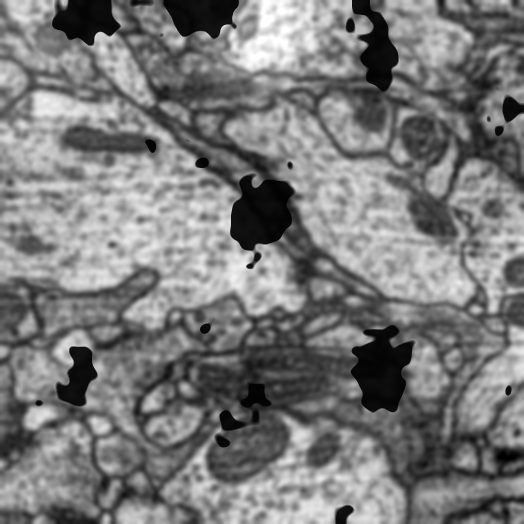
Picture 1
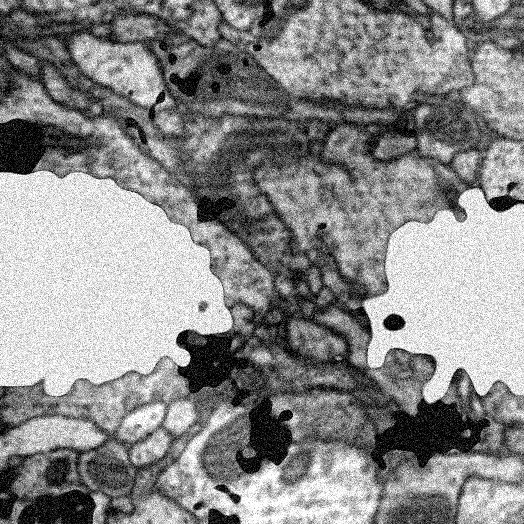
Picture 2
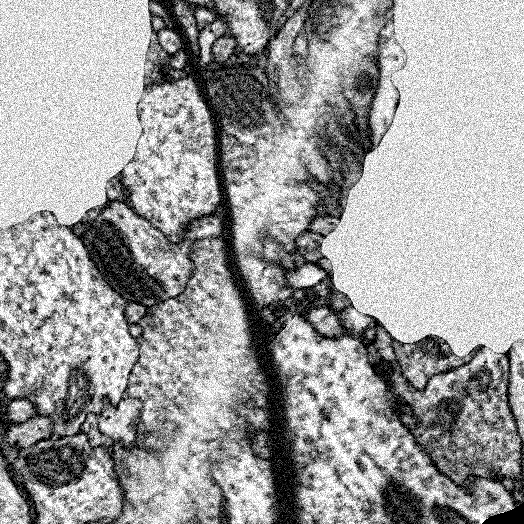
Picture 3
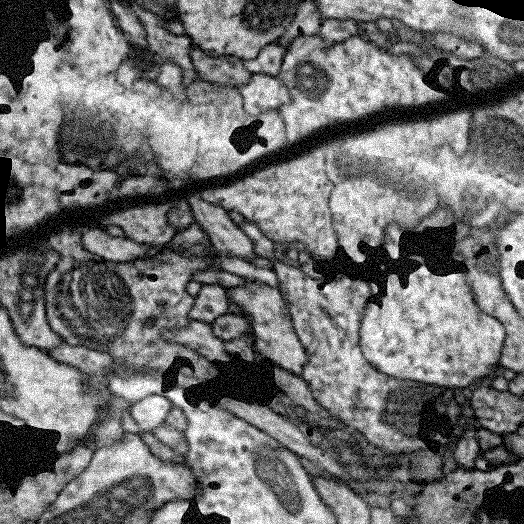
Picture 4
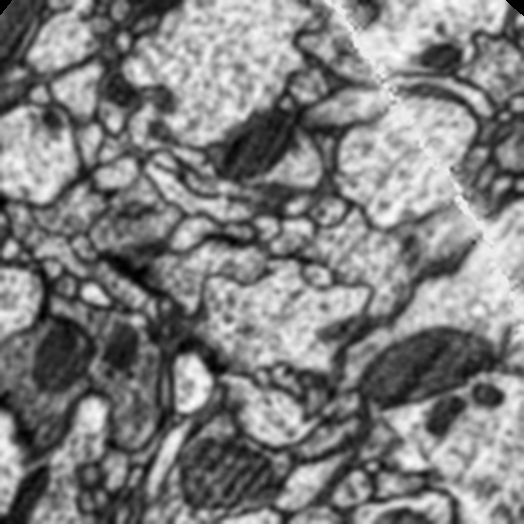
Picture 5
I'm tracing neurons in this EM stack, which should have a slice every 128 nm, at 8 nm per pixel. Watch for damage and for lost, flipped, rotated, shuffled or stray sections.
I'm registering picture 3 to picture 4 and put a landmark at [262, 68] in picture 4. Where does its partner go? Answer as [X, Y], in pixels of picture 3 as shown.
[106, 423]

